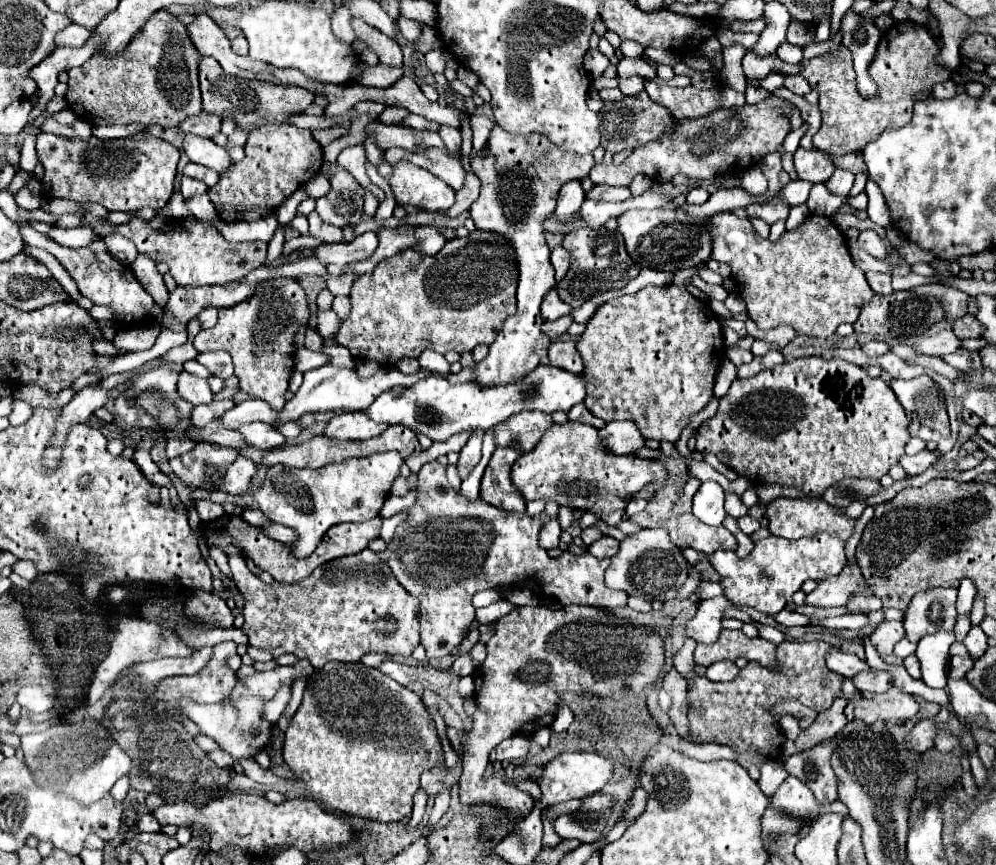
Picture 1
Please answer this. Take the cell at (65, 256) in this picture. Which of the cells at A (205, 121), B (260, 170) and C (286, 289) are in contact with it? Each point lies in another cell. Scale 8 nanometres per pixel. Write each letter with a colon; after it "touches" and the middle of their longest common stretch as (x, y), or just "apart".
A: apart
B: apart
C: apart

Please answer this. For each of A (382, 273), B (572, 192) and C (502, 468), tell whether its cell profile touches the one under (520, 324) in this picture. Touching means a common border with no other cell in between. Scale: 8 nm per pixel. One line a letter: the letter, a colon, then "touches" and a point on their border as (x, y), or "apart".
A: touches (517, 280)
B: touches (560, 189)
C: apart

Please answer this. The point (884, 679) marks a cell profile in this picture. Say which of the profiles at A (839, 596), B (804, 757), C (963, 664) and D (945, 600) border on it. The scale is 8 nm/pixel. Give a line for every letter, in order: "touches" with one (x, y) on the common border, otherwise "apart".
A: apart
B: apart
C: apart
D: apart

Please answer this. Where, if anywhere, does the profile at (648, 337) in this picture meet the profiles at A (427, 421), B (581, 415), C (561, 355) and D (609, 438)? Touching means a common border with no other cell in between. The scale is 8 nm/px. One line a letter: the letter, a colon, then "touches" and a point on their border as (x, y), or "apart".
A: touches (585, 386)
B: touches (593, 413)
C: touches (581, 356)
D: touches (633, 421)

